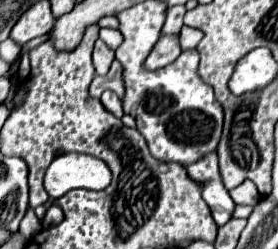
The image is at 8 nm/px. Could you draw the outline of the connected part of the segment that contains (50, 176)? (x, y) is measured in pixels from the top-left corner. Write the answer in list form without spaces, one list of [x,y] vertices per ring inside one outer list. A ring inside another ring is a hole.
[[[65,153],[57,157],[49,165],[43,179],[45,191],[49,194],[46,207],[51,206],[56,199],[69,193],[71,189],[93,189],[101,191],[111,183],[109,167],[93,157],[83,153]]]

